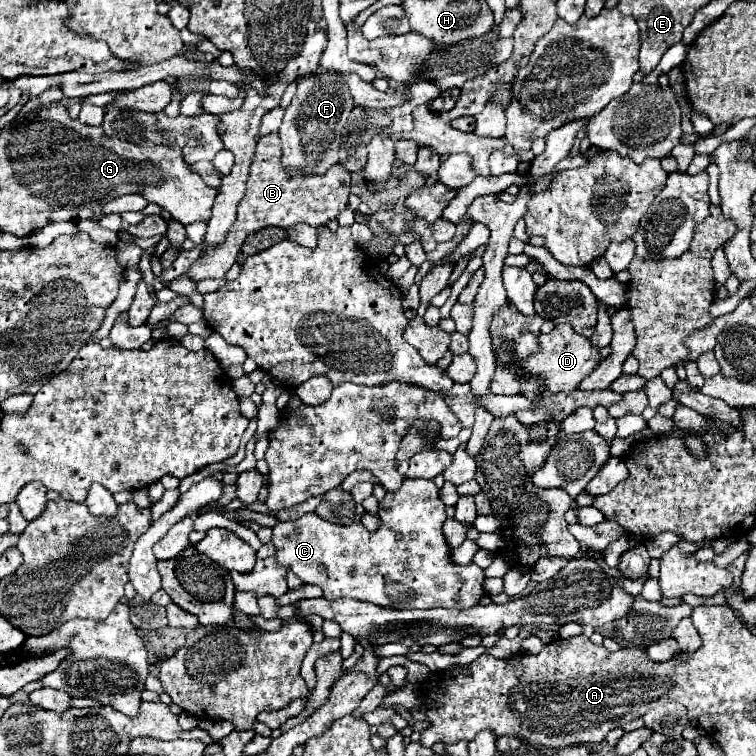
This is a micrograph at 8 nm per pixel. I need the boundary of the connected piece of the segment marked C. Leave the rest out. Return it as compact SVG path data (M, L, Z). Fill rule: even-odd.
M405 479L401 489L395 491L395 493L387 493L381 501L379 501L379 519L381 519L381 527L373 533L369 533L359 521L357 523L351 523L351 525L335 525L335 523L329 523L321 517L317 517L317 513L307 513L303 515L301 519L297 521L279 521L275 527L273 527L273 545L277 547L277 563L289 567L303 583L313 583L313 585L319 585L325 593L325 597L329 600L336 600L339 598L353 598L357 601L367 601L367 603L373 603L373 605L381 605L381 607L397 607L397 609L435 609L435 607L447 607L447 609L465 609L465 607L475 607L479 603L479 599L485 595L483 591L483 569L479 569L475 563L469 563L469 565L455 565L453 559L451 559L451 553L449 553L449 545L441 533L441 525L445 523L447 515L445 515L445 505L443 501L439 499L439 489L433 481L429 479Z

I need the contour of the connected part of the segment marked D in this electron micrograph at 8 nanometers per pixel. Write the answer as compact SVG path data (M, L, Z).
M561 323L555 325L555 329L547 335L539 335L539 345L541 351L535 353L533 357L521 361L521 365L525 369L529 369L529 373L533 375L541 375L545 379L545 397L553 395L553 393L573 393L577 389L577 385L581 383L581 379L585 379L599 363L601 363L601 351L583 335L575 333L573 327L569 323Z

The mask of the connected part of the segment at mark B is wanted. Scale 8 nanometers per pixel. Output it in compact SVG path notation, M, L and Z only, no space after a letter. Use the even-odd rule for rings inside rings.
M277 133L263 135L257 143L245 197L237 205L237 219L233 223L233 229L229 229L225 241L221 241L221 245L217 245L217 249L213 249L213 253L209 253L209 257L201 257L191 263L191 267L185 275L193 283L197 283L201 279L211 279L211 277L215 277L215 279L225 277L229 267L237 261L237 253L249 233L255 233L265 227L287 229L297 223L307 223L311 227L323 227L347 207L351 175L345 167L333 165L323 175L313 173L307 177L303 171L287 171L281 163L281 157L283 157L283 151L281 151L279 135Z

